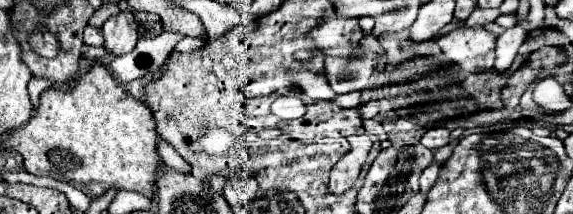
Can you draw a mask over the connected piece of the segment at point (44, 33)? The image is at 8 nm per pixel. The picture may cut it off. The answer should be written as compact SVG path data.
M36 30L32 36L30 36L30 44L34 48L34 52L38 52L40 56L46 56L46 58L54 58L58 54L58 40L54 34L50 34L48 30Z

